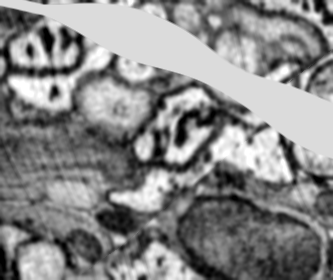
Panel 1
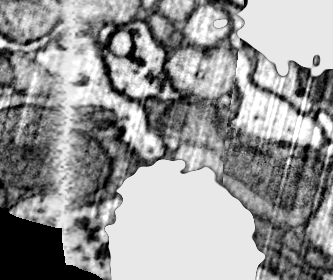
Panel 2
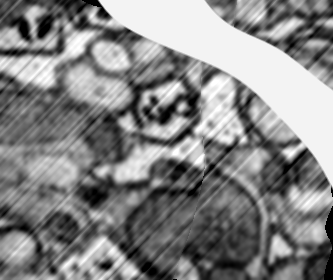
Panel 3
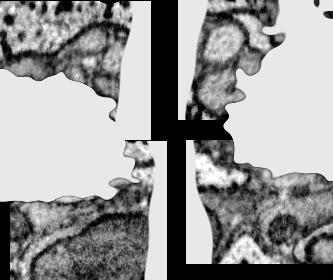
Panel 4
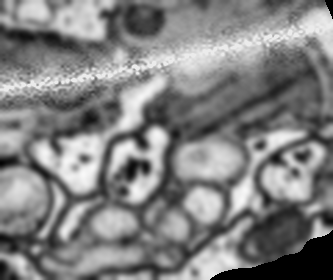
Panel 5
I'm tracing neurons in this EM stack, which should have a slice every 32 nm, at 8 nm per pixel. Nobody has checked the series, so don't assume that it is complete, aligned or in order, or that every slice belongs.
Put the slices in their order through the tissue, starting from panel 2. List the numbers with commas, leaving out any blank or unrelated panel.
2, 4, 3, 1, 5

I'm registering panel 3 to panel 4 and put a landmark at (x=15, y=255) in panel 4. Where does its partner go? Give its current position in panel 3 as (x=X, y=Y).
(x=271, y=207)

